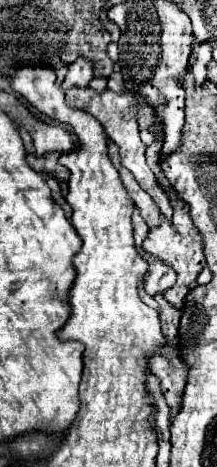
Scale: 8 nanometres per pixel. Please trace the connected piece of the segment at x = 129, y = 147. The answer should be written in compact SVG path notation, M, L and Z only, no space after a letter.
M70 88L70 90L66 90L66 104L68 104L70 108L78 108L78 110L84 110L84 112L92 114L92 116L104 126L104 130L106 130L106 134L110 136L110 140L112 140L114 144L118 144L118 148L120 148L122 164L134 174L134 178L138 180L138 184L142 186L142 190L150 194L150 198L152 198L154 204L158 206L160 214L162 214L162 216L172 216L172 204L170 204L168 196L162 192L162 188L158 186L158 182L156 182L152 170L150 170L148 164L146 164L146 156L144 156L146 146L144 146L144 142L142 142L142 138L140 138L138 122L136 122L136 120L124 120L124 118L122 118L124 112L136 112L136 110L138 110L138 106L134 104L134 100L132 100L128 94L116 94L116 92L112 92L112 90L106 90L104 94L98 94L98 92L94 92L94 90L90 90L90 88Z

